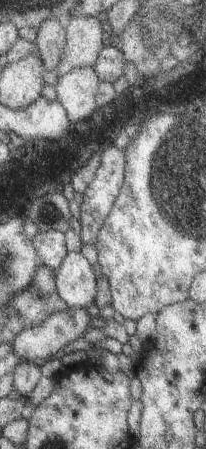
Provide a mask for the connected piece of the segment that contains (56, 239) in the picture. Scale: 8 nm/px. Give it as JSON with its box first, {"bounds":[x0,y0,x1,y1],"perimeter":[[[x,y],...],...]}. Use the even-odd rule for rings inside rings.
{"bounds":[30,230,67,270],"perimeter":[[[58,230],[38,231],[30,241],[33,243],[39,265],[55,270],[61,264],[61,260],[65,258],[67,250],[64,233]]]}

